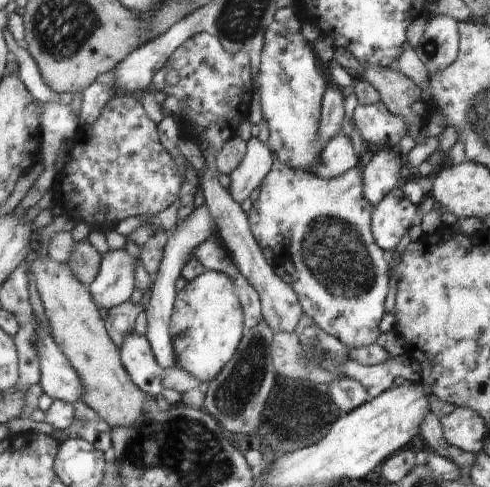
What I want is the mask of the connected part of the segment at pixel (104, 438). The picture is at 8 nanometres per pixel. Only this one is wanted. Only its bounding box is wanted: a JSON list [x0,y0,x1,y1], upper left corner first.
[65,403,112,452]

